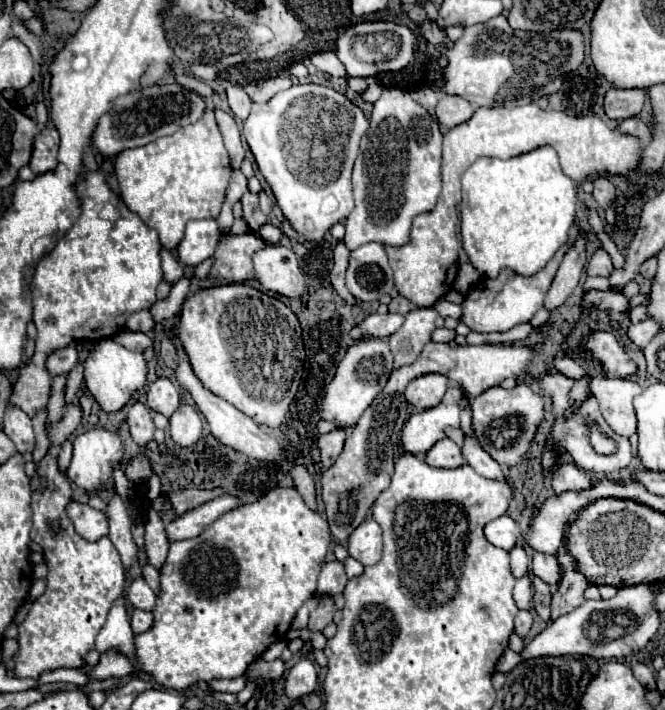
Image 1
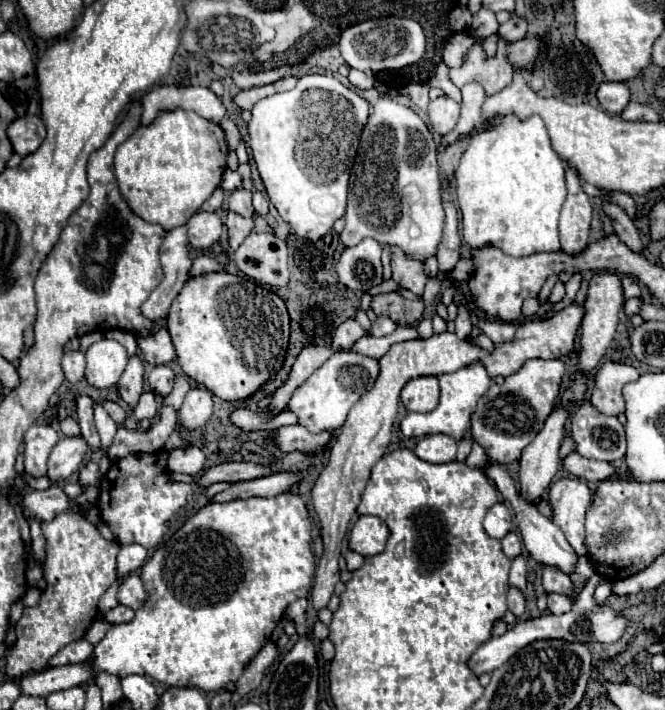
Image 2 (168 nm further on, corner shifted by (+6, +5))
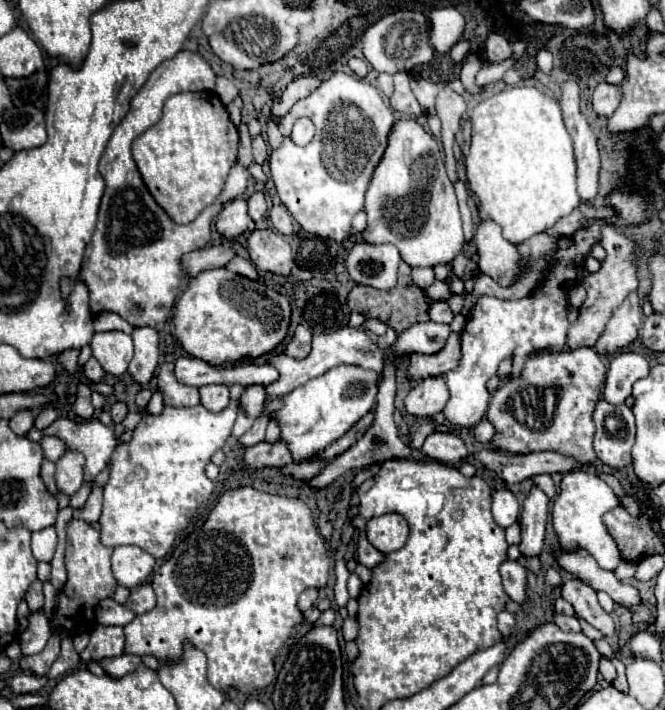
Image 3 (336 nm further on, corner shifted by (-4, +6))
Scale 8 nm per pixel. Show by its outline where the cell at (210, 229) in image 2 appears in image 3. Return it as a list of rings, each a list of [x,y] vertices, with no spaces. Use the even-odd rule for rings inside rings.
[[[242,198],[228,202],[216,218],[216,228],[224,238],[234,238],[248,228],[248,204]]]

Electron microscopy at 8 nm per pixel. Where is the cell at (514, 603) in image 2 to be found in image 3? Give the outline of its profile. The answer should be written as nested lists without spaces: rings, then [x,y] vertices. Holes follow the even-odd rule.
[[[504,560],[500,564],[500,576],[502,576],[502,582],[504,582],[504,590],[506,594],[522,604],[524,598],[526,598],[526,584],[528,584],[528,578],[526,578],[526,568],[520,566],[518,562],[512,562],[512,560]]]

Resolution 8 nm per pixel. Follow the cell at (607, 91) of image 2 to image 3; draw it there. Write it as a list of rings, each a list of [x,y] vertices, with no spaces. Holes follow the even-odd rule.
[[[600,82],[592,94],[592,108],[600,118],[610,118],[620,104],[620,90],[608,82]]]

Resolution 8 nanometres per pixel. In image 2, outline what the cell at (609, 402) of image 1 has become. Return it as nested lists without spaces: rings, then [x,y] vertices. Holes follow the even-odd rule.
[[[604,363],[596,373],[594,389],[590,403],[604,415],[620,415],[626,411],[622,387],[630,381],[636,381],[640,375],[634,367],[622,363]]]

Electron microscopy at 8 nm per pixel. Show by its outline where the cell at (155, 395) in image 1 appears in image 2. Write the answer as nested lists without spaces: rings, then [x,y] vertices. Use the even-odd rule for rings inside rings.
[[[156,365],[154,369],[150,369],[150,373],[146,375],[146,383],[148,389],[158,395],[158,397],[166,397],[172,391],[172,383],[174,383],[174,371],[168,365]]]

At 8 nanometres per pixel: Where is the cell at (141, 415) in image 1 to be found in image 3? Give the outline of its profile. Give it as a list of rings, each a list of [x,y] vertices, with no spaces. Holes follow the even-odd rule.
[[[136,326],[132,330],[132,338],[134,338],[134,358],[128,366],[128,372],[134,376],[136,382],[146,384],[158,366],[160,332],[150,326]]]

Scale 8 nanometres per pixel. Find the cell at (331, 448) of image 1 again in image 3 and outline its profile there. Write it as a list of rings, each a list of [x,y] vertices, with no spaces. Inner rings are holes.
[[[260,442],[252,448],[246,448],[246,452],[244,452],[244,466],[250,470],[284,468],[290,462],[292,462],[292,456],[284,442],[276,442],[276,444]]]

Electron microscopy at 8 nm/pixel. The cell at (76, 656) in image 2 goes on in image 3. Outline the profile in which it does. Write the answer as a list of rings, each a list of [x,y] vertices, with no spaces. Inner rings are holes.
[[[18,674],[12,678],[12,690],[14,694],[30,694],[30,692],[36,692],[40,690],[42,686],[46,684],[46,678],[38,678],[34,674]]]

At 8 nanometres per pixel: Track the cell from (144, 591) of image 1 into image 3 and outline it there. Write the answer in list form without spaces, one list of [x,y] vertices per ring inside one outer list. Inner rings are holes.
[[[140,584],[130,590],[130,598],[126,602],[126,608],[130,608],[134,614],[146,614],[156,606],[156,594],[150,584]]]

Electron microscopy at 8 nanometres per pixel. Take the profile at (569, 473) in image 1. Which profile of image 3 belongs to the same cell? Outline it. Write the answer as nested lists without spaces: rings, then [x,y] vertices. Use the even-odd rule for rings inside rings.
[[[584,470],[566,472],[560,480],[560,490],[552,506],[552,524],[558,534],[560,548],[562,550],[586,550],[598,562],[600,568],[614,570],[620,564],[622,556],[618,552],[614,538],[606,530],[602,516],[616,506],[620,506],[620,500],[602,478],[588,474]]]

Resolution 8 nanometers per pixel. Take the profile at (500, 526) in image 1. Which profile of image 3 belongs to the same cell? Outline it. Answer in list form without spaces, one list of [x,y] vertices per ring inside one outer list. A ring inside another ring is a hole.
[[[502,488],[492,492],[492,516],[494,516],[494,522],[502,528],[508,528],[518,520],[520,504],[510,490]]]

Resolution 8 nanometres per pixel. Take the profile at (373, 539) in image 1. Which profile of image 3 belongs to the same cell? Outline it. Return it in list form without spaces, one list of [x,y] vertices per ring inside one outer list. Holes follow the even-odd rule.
[[[396,512],[376,516],[366,522],[366,536],[370,544],[384,554],[400,550],[406,544],[408,534],[410,530],[408,530],[406,520]]]

